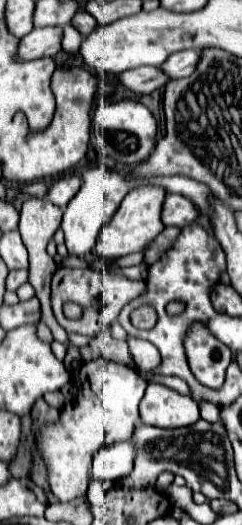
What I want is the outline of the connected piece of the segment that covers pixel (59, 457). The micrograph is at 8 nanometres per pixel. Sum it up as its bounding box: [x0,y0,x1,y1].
[38,359,148,501]

